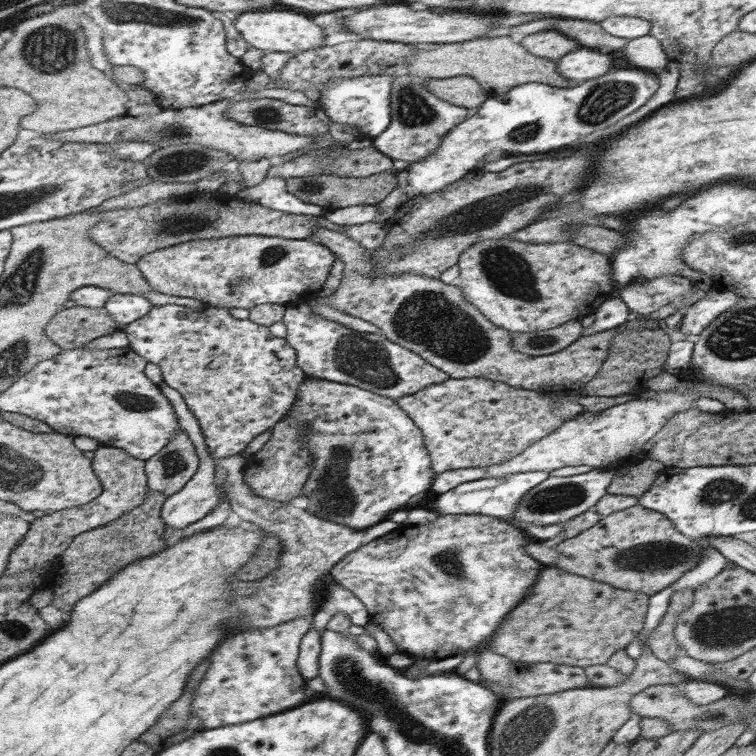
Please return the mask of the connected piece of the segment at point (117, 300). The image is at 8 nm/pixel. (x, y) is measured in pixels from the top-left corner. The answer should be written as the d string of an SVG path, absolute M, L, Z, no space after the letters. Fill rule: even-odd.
M113 293L104 307L110 310L114 320L128 326L148 315L154 309L155 304L142 295Z

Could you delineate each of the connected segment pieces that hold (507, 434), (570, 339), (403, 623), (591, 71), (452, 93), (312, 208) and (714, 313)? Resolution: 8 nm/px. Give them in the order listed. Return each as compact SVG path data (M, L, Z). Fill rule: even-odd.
M449 378L396 401L424 431L435 473L509 461L566 422L544 393L488 378Z
M570 321L554 329L529 333L513 333L513 344L522 354L546 356L560 353L568 348L574 341L580 340L585 329L579 321Z
M478 513L439 515L434 522L425 526L400 525L393 532L378 538L377 541L363 545L333 567L332 578L340 586L352 591L365 604L369 614L374 614L372 622L376 622L386 634L390 634L390 638L398 644L400 652L408 652L408 654L414 654L418 658L440 659L454 656L454 654L468 653L470 648L476 648L476 644L492 638L492 632L497 632L498 628L501 628L502 618L509 616L510 612L513 612L512 608L516 609L518 604L524 600L522 594L528 594L528 590L537 584L538 572L540 572L542 566L536 560L532 560L530 556L526 556L522 546L524 546L524 532L522 532L522 529L514 527L508 520Z
M576 48L576 52L570 52L557 60L557 70L562 74L563 78L572 82L584 82L603 76L616 69L616 62L619 55L616 54L600 54L588 48Z
M471 77L428 79L425 86L438 98L468 110L476 110L489 97L481 84Z
M267 178L259 186L244 188L243 192L238 194L238 197L288 214L305 214L319 217L326 213L322 206L312 202L302 202L295 195L286 193L285 180L282 178Z
M708 291L702 299L686 307L679 331L686 335L705 332L718 316L722 316L726 310L734 308L734 305L738 305L738 301L742 301L742 299L744 299L742 296L738 296L734 292Z

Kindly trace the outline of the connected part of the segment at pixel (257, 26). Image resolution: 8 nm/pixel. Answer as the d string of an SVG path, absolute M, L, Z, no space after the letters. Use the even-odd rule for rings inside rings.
M252 10L237 18L238 30L255 48L274 52L304 53L326 46L326 34L312 19L312 15L297 10Z

